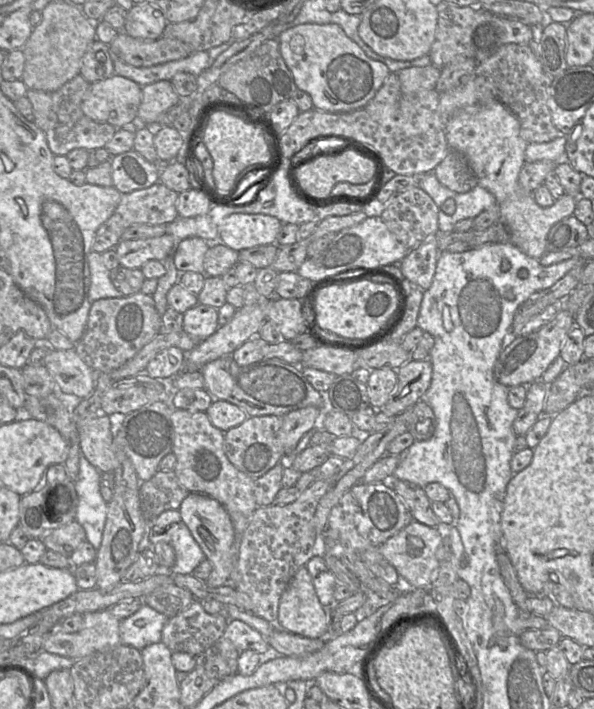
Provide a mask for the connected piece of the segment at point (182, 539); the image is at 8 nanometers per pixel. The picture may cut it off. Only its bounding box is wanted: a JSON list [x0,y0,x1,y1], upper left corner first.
[167,521,206,575]

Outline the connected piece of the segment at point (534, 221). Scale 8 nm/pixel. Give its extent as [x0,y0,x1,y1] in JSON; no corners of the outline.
[445,101,578,259]

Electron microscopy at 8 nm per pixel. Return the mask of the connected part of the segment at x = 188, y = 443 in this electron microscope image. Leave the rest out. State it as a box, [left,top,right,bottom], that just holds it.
[171,409,258,540]

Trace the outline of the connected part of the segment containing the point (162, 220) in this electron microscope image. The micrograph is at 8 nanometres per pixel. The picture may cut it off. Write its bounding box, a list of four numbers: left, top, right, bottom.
[92,182,179,254]

